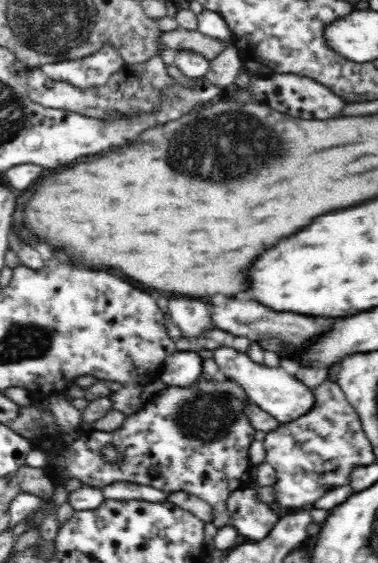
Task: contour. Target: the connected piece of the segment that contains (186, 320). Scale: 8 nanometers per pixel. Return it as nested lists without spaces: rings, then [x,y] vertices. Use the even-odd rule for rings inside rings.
[[[174,297],[168,299],[170,316],[178,325],[184,337],[198,337],[206,329],[212,329],[208,305],[196,299]],[[174,305],[174,307],[172,307]]]

